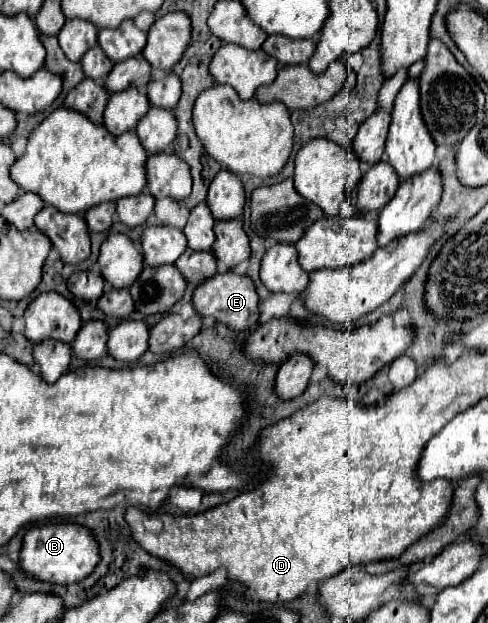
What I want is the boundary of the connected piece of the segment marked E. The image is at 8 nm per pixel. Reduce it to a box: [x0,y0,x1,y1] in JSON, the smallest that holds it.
[194,270,258,332]

